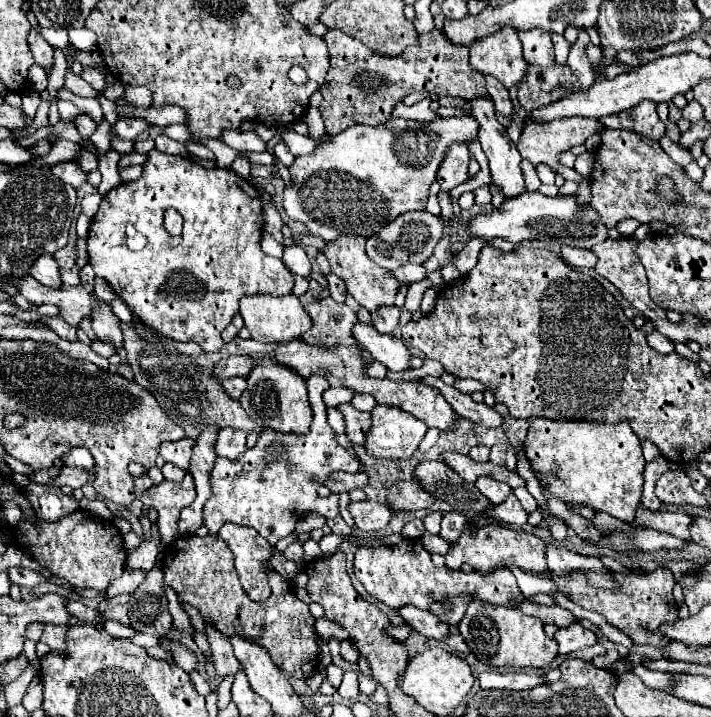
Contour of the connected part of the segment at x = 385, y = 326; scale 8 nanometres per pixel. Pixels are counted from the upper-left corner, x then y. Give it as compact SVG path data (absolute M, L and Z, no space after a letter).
M381 305L377 311L371 313L371 319L373 319L373 325L381 333L391 333L397 327L397 323L399 323L399 309Z

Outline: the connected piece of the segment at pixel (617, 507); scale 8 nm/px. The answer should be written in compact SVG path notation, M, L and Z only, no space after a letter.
M537 417L531 421L523 445L525 445L525 455L533 465L533 471L539 473L539 479L549 485L553 495L569 503L585 503L593 511L605 511L611 517L617 517L627 523L633 521L635 509L641 501L645 459L641 453L641 441L633 433L627 421L595 423L595 421L555 421L547 417Z

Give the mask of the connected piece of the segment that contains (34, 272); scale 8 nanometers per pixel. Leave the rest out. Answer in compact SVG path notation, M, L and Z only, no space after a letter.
M49 253L37 257L37 261L35 261L35 263L31 265L31 269L29 269L29 275L35 277L39 283L49 285L49 287L59 287L59 285L61 285L59 267L57 267L55 259L53 259Z

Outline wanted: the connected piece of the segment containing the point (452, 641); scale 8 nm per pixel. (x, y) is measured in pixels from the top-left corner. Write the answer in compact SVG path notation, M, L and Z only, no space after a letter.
M405 605L399 609L399 615L403 617L403 621L407 625L411 625L417 633L425 635L427 639L435 639L435 641L441 641L445 643L447 647L451 647L453 651L459 651L459 653L469 653L469 647L467 643L463 641L461 633L457 627L451 627L443 621L439 621L439 617L435 617L433 613L429 611L421 611L413 605Z

